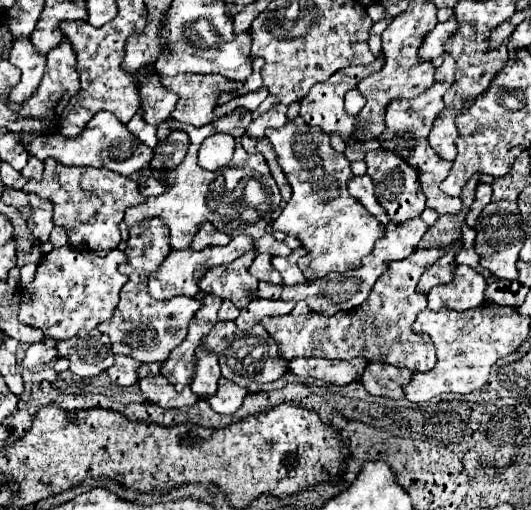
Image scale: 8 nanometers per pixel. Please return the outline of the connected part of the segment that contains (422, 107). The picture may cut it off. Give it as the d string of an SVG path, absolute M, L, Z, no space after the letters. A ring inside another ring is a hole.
M444 53L444 63L436 69L436 83L422 95L414 97L414 99L396 99L394 103L390 103L386 107L386 131L380 135L380 139L384 141L384 149L400 155L402 159L406 159L408 163L416 165L420 169L420 187L426 195L426 207L434 209L438 215L444 213L458 213L462 207L460 197L448 197L444 195L438 185L440 181L446 179L448 171L452 169L452 161L440 159L440 155L436 155L436 151L432 151L430 143L428 143L428 131L430 131L430 123L434 121L436 113L444 107L442 97L444 93L450 89L450 85L454 83L454 71L456 71L456 61L452 55Z

